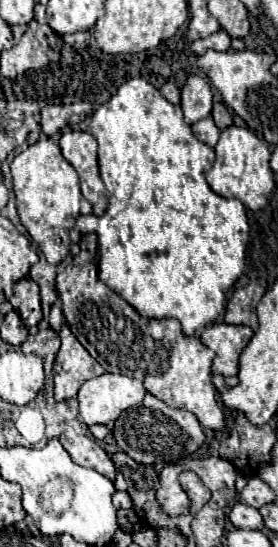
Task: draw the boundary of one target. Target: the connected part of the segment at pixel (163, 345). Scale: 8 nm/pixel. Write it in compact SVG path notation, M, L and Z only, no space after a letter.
M84 235L80 241L80 253L74 257L72 265L66 267L56 277L56 291L62 301L62 311L68 327L72 327L72 333L84 347L88 347L88 353L108 371L108 373L120 373L134 377L138 373L138 367L144 371L144 387L148 393L158 397L170 407L180 407L192 411L202 427L208 429L224 429L224 411L216 401L216 389L210 379L210 365L212 365L212 349L204 347L204 343L198 337L188 337L182 333L178 319L146 319L134 311L132 305L128 305L118 293L114 293L110 287L106 287L98 279L98 253L96 253L96 235Z

